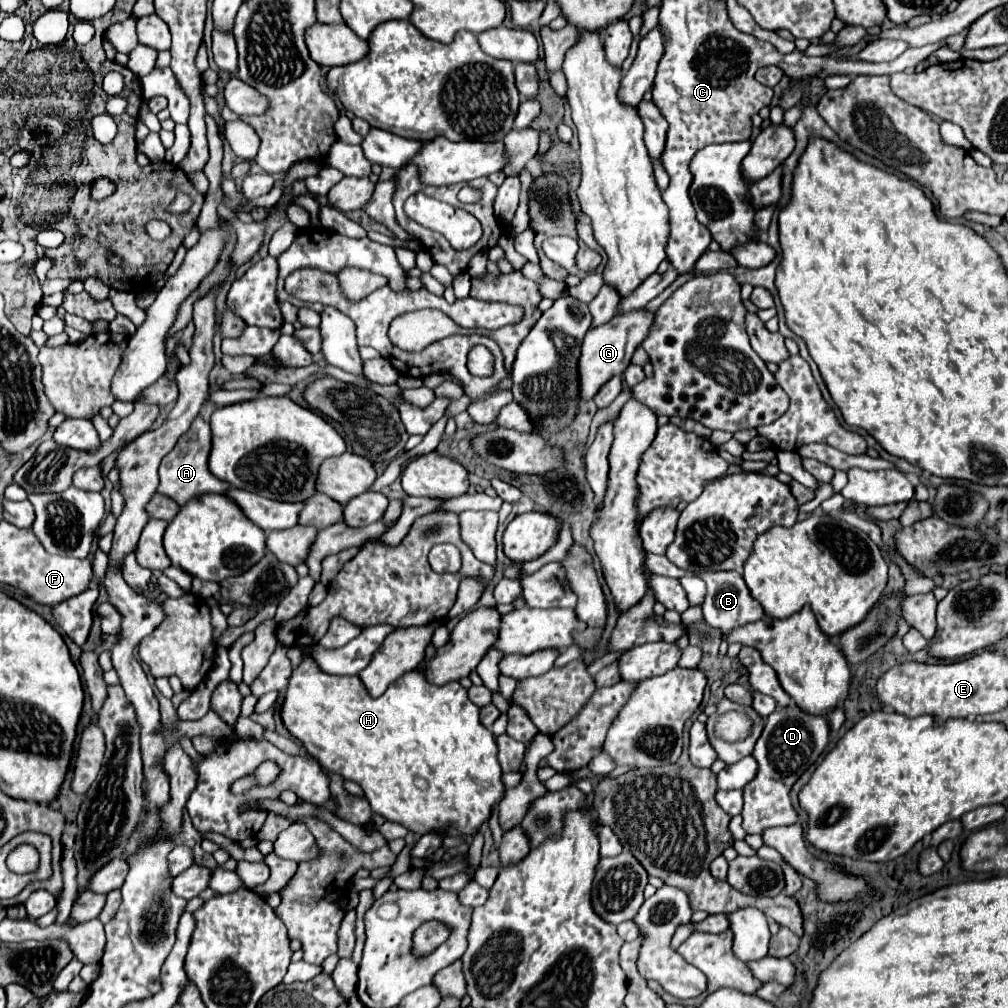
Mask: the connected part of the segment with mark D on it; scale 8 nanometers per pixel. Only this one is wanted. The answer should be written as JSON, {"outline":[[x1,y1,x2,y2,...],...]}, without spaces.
{"outline":[[788,706,784,710,776,708,768,716,762,736,758,738,752,756,758,762,756,778,742,790,744,792,744,810,742,810,742,828,748,834,760,834,766,828,798,824,800,816,792,806,790,788,794,782,818,760,828,744,830,728,824,718,810,718,798,706]]}

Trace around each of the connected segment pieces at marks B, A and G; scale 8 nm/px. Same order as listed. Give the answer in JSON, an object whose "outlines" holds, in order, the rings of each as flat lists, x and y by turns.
{"outlines":[[[702,572,700,578,708,586,708,592,706,592,706,598,704,598,704,604,702,604,704,620,712,628,726,634,728,630,732,630,736,626,744,626,748,622,762,620,764,610,760,610,760,602,756,602,750,596,750,590,748,590,742,574,738,574,738,572]],[[196,416,184,438,180,438,174,450,164,456,164,462,158,468,160,484,156,492,174,500,178,506,184,506,190,498,200,494,224,494,228,490,228,482,220,482,216,476,210,474,208,450,210,450,210,424,202,416]],[[646,310,626,312,624,316,622,314,614,316,604,326,588,330,588,334,586,334,584,342,582,342,582,352,580,352,580,360,578,360,578,396,580,396,582,402,592,400,598,394,598,390,612,376,624,374,624,370,630,364,630,358,632,358,634,350,648,336,648,328,652,324,652,318,654,318,654,314,650,314]]]}

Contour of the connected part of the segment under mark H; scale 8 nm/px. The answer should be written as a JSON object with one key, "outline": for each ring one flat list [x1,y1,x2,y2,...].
{"outline":[[304,658,292,672,282,706,282,720,326,770,360,784,374,814,388,822,398,822,420,836,438,832,442,836,472,838,506,792,502,768,496,758,496,738,480,724,478,712,480,708,470,702,460,682,434,686,426,682,422,672,412,670,390,684,380,698,372,698,358,676,330,676,312,658]]}

